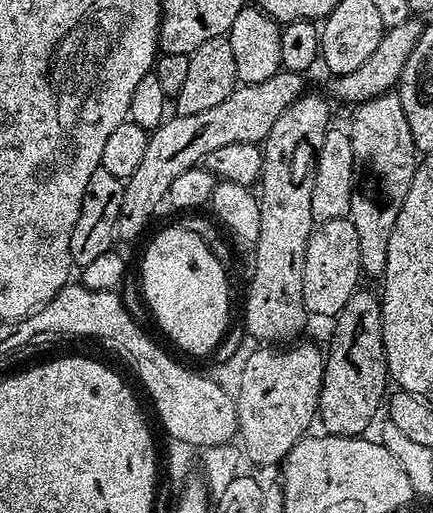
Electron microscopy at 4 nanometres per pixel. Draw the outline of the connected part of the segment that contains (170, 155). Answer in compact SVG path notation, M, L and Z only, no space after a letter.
M275 73L270 79L262 79L262 83L253 85L237 84L218 107L210 107L210 111L201 111L199 115L172 115L163 125L151 130L146 152L138 163L134 175L124 181L122 191L122 211L118 211L116 237L119 240L132 241L144 233L144 228L152 221L156 208L165 204L170 183L182 171L195 169L204 160L204 156L218 147L226 147L229 143L262 143L266 135L270 135L270 127L274 127L274 119L286 111L306 92L305 78L298 73Z

